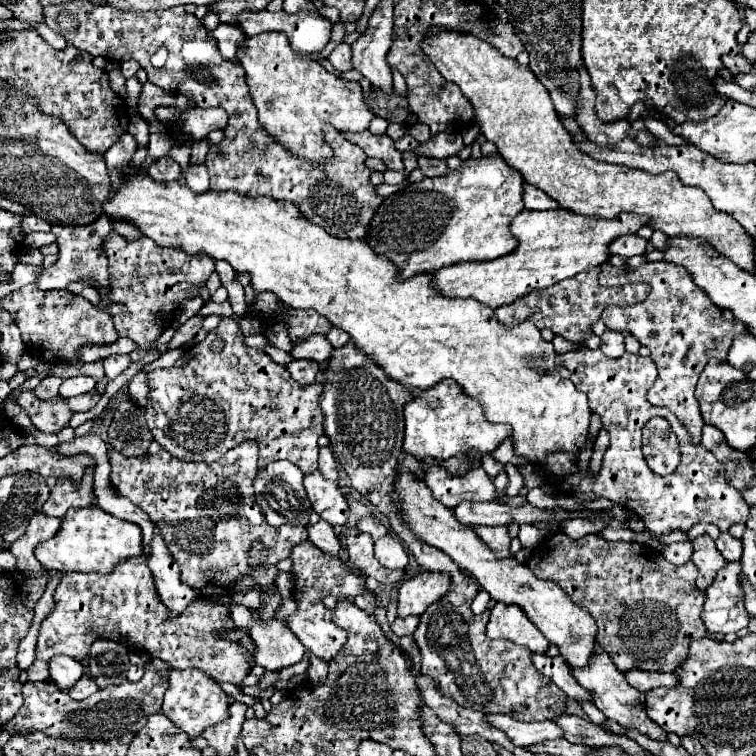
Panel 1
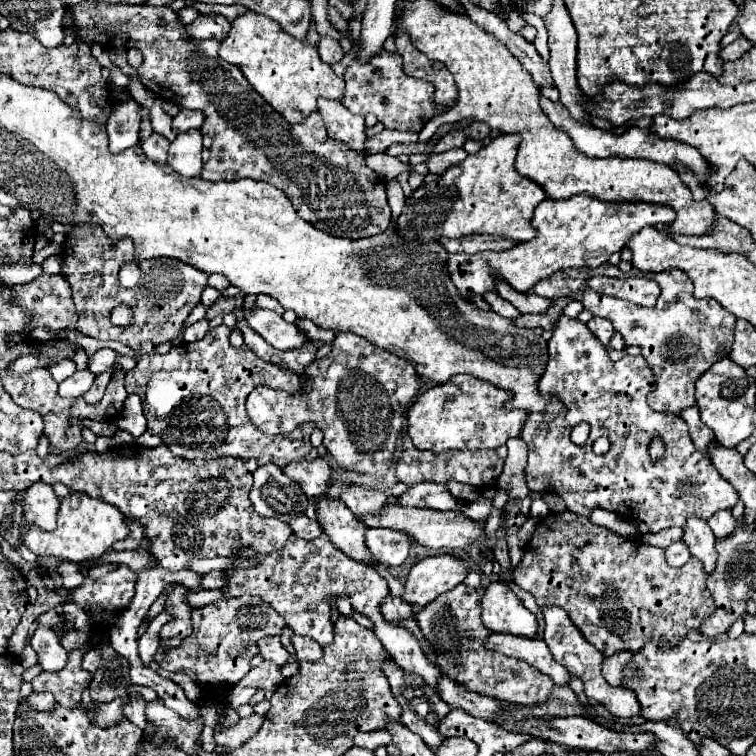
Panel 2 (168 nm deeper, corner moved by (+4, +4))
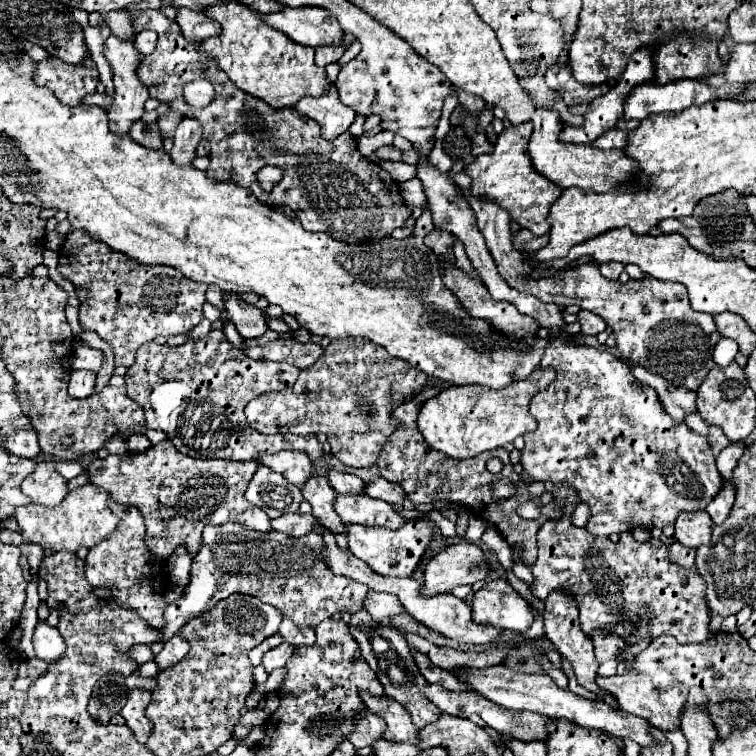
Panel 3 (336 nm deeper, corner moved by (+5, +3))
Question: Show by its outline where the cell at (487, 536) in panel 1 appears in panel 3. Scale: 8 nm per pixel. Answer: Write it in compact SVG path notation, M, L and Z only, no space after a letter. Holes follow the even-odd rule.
M365 492L357 496L337 494L335 512L345 524L363 524L363 526L383 526L383 528L401 528L407 520L401 518L391 504L371 498Z

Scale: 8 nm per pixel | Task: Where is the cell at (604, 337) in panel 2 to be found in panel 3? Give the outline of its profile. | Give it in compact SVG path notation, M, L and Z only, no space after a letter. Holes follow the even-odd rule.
M581 310L581 312L577 314L577 318L579 318L579 324L581 324L581 332L583 332L583 334L597 336L597 334L603 332L605 326L607 326L603 318L599 318L597 314L587 312L587 310Z

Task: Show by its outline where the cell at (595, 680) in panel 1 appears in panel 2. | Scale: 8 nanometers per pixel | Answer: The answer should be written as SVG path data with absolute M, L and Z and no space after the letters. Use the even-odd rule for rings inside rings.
M548 607L544 609L544 619L546 619L546 631L544 631L544 641L550 647L550 653L554 655L554 659L558 663L562 663L568 673L572 677L582 679L584 683L584 693L588 699L604 705L612 715L616 717L640 717L640 703L634 695L634 691L626 689L626 687L612 687L610 683L606 683L604 675L602 675L602 663L604 663L604 655L584 639L584 635L578 631L578 627L570 621L568 613L562 611L560 607Z

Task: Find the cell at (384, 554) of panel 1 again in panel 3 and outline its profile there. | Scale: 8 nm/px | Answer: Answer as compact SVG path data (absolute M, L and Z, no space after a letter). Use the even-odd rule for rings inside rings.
M421 518L421 520L409 520L405 522L403 528L391 530L391 528L371 528L371 526L359 526L359 524L347 524L347 548L351 550L353 556L363 560L373 572L381 576L403 576L409 578L421 558L425 556L429 542L433 538L433 522Z

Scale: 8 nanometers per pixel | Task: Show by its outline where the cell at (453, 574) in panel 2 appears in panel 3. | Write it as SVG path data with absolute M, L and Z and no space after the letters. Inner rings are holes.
M457 542L433 556L425 568L423 594L451 592L459 584L473 584L489 576L485 552L471 542Z

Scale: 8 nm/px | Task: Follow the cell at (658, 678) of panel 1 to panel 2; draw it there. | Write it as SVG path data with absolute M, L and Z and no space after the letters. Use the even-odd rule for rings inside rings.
M624 651L604 659L602 673L610 685L622 685L622 679L626 679L624 667L626 667L626 663L630 663L630 659L632 659L632 653L624 653Z

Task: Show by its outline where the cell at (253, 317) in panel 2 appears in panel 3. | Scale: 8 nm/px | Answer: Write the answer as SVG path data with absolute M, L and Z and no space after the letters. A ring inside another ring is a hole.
M229 294L225 300L225 310L229 314L229 320L237 326L237 332L249 340L259 338L267 332L267 322L263 320L263 310L243 302L237 294Z

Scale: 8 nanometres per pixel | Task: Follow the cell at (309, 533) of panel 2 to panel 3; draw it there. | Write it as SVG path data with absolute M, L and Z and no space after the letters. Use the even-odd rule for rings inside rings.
M299 512L289 514L289 516L279 516L279 518L271 520L273 530L285 532L285 534L297 536L297 538L311 532L313 524L315 524L315 518L311 514L299 514Z

